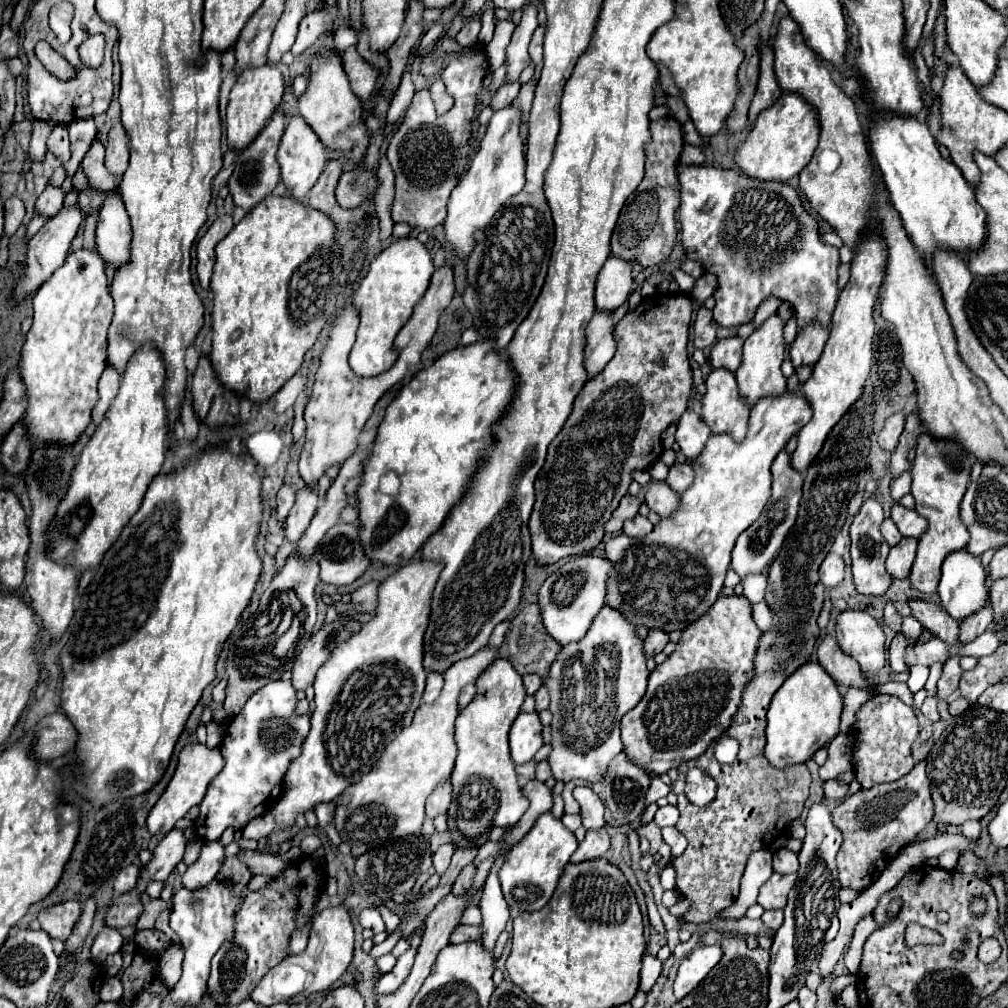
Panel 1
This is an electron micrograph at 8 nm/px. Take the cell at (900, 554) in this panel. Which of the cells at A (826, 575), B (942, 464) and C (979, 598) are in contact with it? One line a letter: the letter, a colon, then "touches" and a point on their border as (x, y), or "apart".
A: apart
B: touches (914, 558)
C: apart

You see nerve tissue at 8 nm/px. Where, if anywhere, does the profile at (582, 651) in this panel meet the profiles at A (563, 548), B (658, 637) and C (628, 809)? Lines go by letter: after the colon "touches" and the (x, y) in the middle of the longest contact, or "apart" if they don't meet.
A: apart
B: touches (642, 650)
C: touches (606, 769)

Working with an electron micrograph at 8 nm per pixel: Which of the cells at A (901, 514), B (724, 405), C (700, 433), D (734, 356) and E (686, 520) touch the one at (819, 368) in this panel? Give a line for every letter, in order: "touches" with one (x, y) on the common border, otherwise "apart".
A: apart
B: apart
C: apart
D: apart
E: touches (809, 407)

